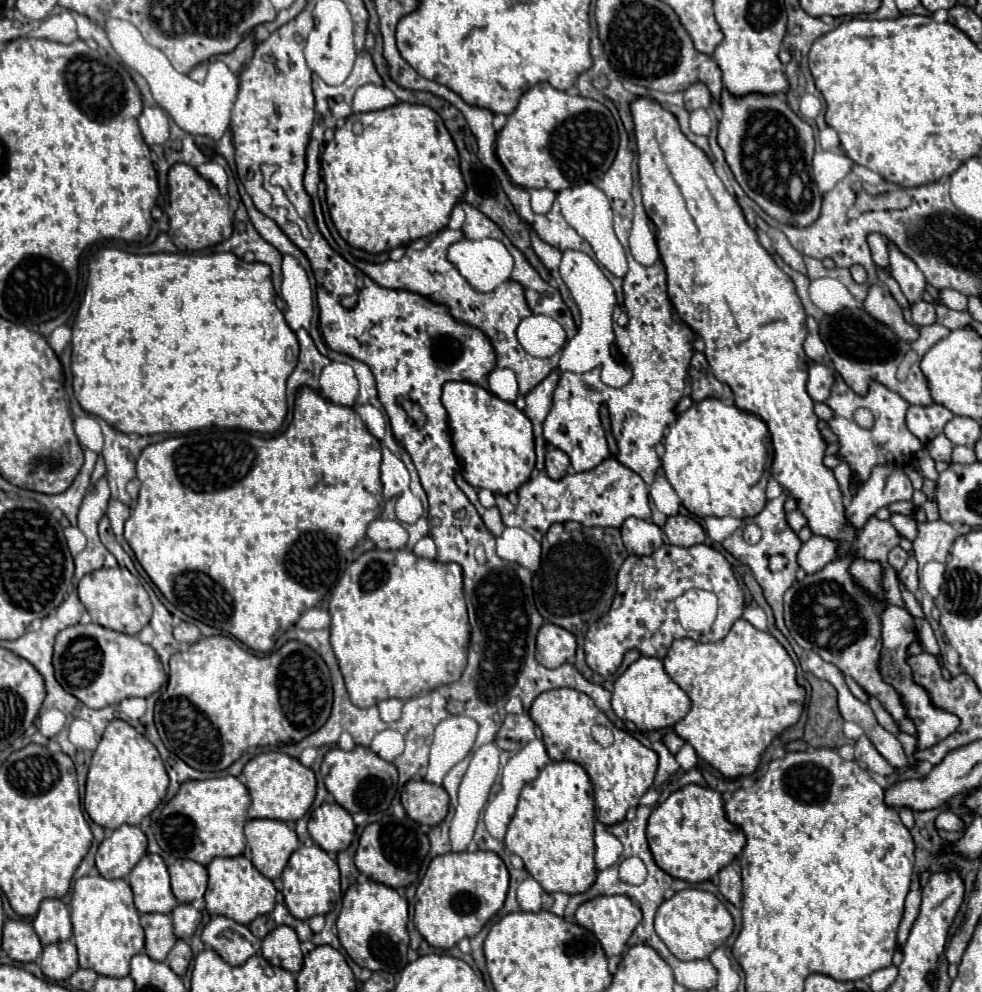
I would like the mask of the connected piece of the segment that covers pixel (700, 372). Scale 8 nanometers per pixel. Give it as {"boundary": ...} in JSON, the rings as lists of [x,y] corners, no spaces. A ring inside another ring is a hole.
{"boundary":[[[695,351],[691,357],[691,365],[689,365],[689,381],[691,381],[691,399],[703,401],[705,397],[715,397],[715,399],[729,399],[733,393],[729,389],[729,385],[721,383],[715,379],[715,375],[711,373],[707,359],[703,353]]]}

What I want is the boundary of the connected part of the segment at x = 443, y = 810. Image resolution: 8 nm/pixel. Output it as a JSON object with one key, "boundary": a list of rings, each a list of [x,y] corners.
{"boundary":[[[409,781],[401,791],[407,815],[421,825],[439,825],[449,811],[449,795],[443,787],[427,781]]]}

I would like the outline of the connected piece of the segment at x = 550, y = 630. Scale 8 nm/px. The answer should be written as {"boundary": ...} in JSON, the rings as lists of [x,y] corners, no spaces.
{"boundary":[[[545,623],[537,633],[537,661],[549,669],[561,667],[575,659],[575,637],[553,623]]]}

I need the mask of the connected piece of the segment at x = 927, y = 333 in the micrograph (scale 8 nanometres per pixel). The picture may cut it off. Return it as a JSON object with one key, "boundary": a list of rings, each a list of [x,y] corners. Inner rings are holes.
{"boundary":[[[843,309],[835,315],[825,315],[819,321],[819,335],[827,347],[827,357],[831,359],[835,371],[857,395],[867,395],[869,383],[879,381],[881,385],[901,395],[911,405],[933,403],[927,381],[919,371],[919,359],[921,353],[925,353],[929,347],[949,335],[947,327],[939,323],[933,323],[929,327],[919,327],[919,339],[907,343],[899,339],[887,325],[873,319],[865,309]],[[905,367],[907,367],[907,375],[905,375]]]}

